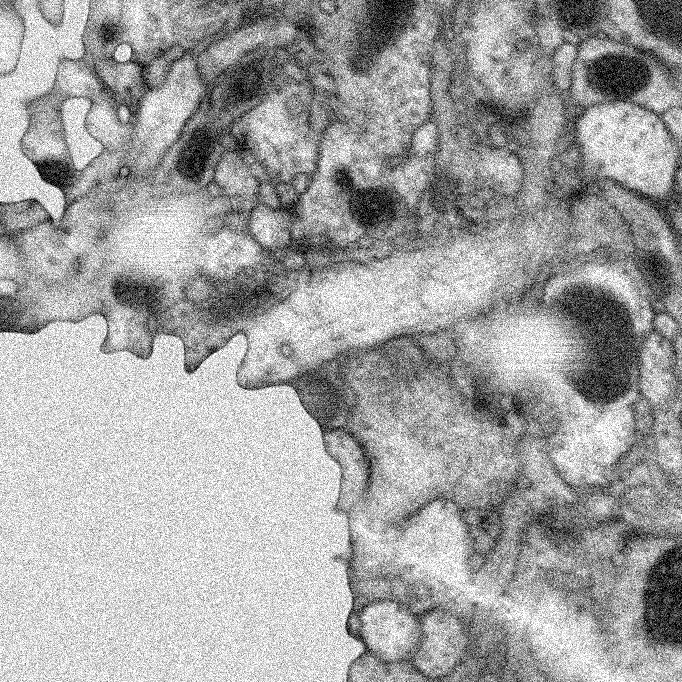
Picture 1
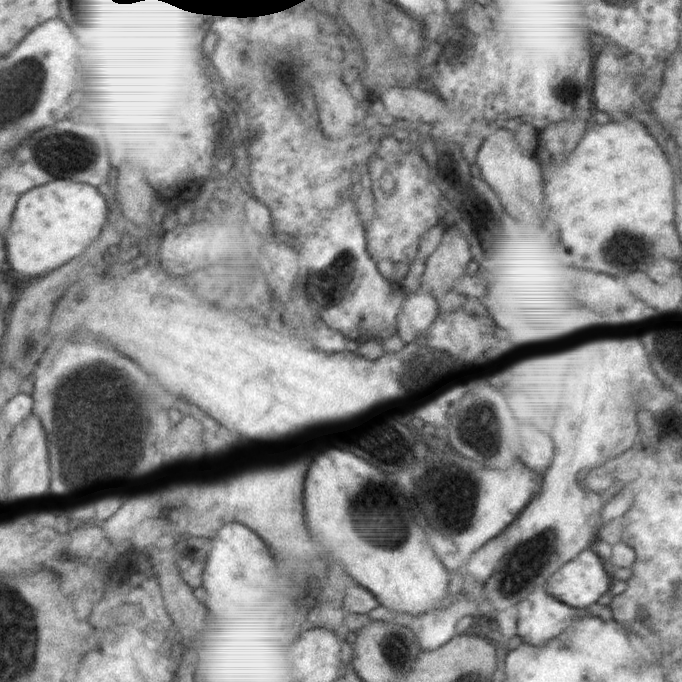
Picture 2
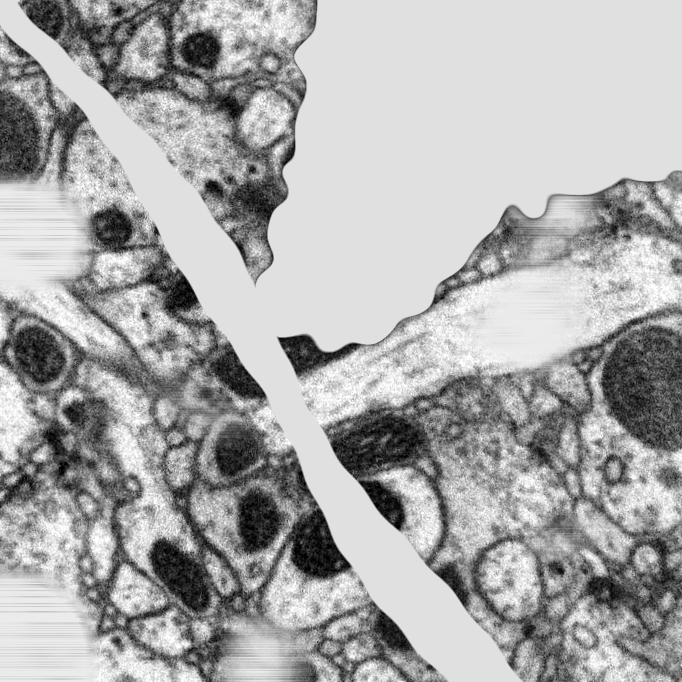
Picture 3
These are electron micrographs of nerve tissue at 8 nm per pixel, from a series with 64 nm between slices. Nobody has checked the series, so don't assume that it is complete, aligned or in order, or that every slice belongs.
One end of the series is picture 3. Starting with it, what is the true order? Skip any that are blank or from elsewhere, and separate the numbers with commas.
3, 2, 1

